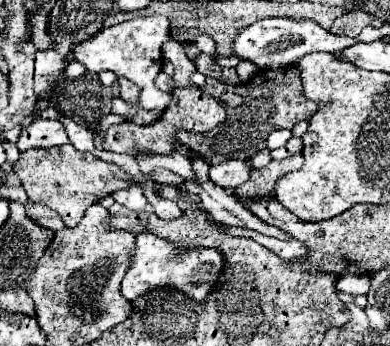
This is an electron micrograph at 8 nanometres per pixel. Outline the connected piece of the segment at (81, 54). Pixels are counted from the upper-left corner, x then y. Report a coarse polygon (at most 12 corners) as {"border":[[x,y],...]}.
{"border":[[166,16],[102,28],[74,46],[90,72],[112,70],[140,88],[138,104],[162,104],[154,80]]}

